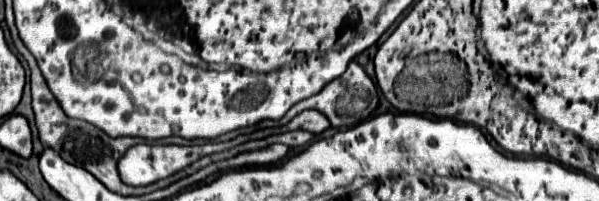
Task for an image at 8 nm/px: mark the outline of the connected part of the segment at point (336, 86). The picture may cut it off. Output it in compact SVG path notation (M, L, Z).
M350 62L346 68L346 74L342 74L342 78L336 78L334 82L330 82L330 86L326 86L326 90L318 92L318 94L314 94L314 98L306 98L306 100L298 102L298 106L292 106L292 116L300 114L302 110L314 108L314 110L320 110L330 120L330 126L348 128L348 126L354 126L362 120L366 120L376 110L376 106L378 106L378 92L376 92L374 82L366 76L366 72L362 70L360 64Z

